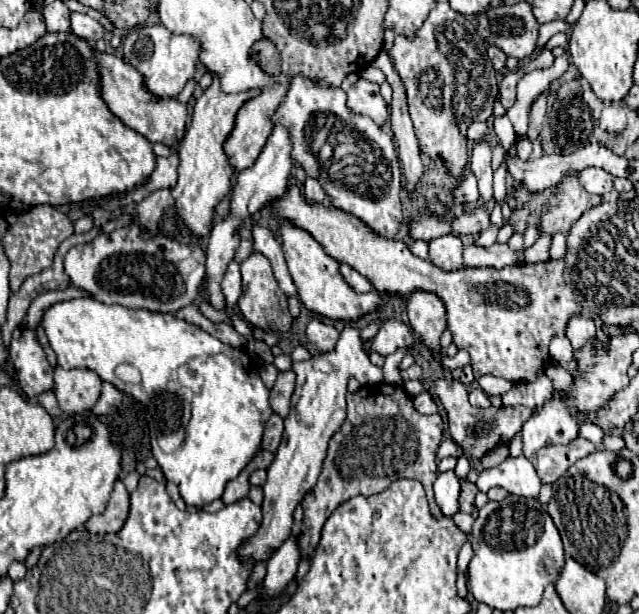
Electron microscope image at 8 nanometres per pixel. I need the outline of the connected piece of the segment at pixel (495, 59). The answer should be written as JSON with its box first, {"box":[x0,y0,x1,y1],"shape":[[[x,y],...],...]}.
{"box":[487,44,507,73],"shape":[[[489,44],[487,48],[487,55],[489,56],[495,71],[499,73],[505,66],[507,56],[495,44]]]}

